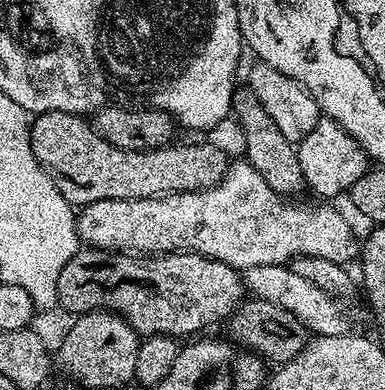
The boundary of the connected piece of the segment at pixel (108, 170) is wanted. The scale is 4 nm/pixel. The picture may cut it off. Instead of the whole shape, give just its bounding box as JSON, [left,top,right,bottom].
[32,112,230,206]

